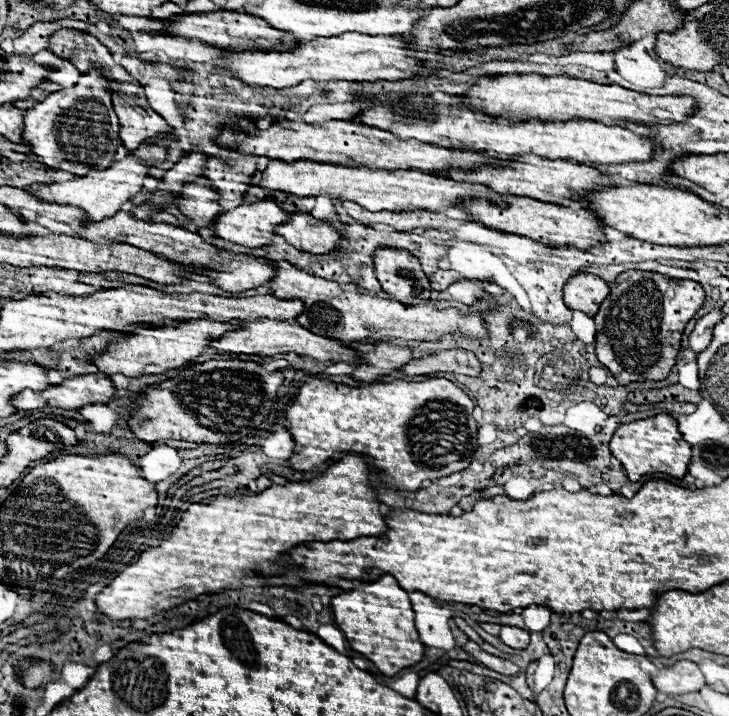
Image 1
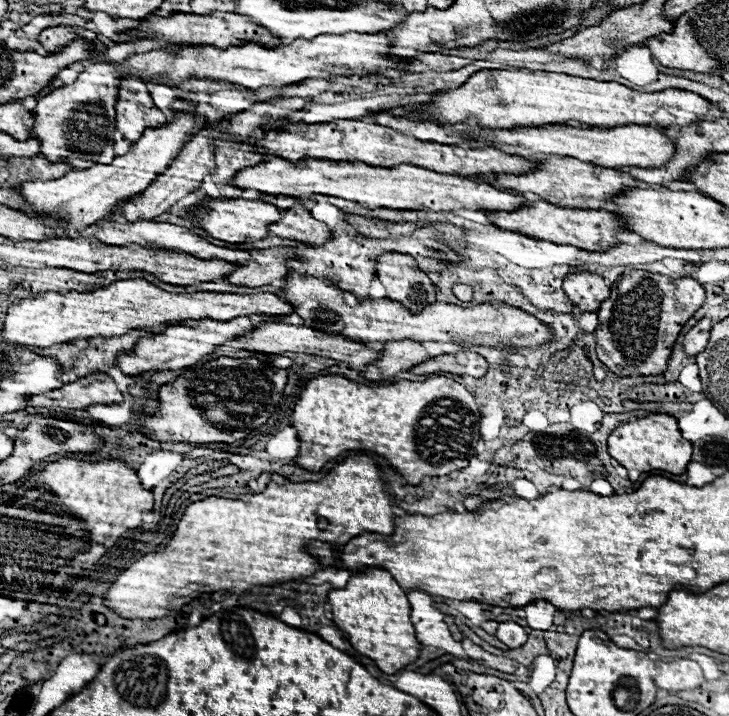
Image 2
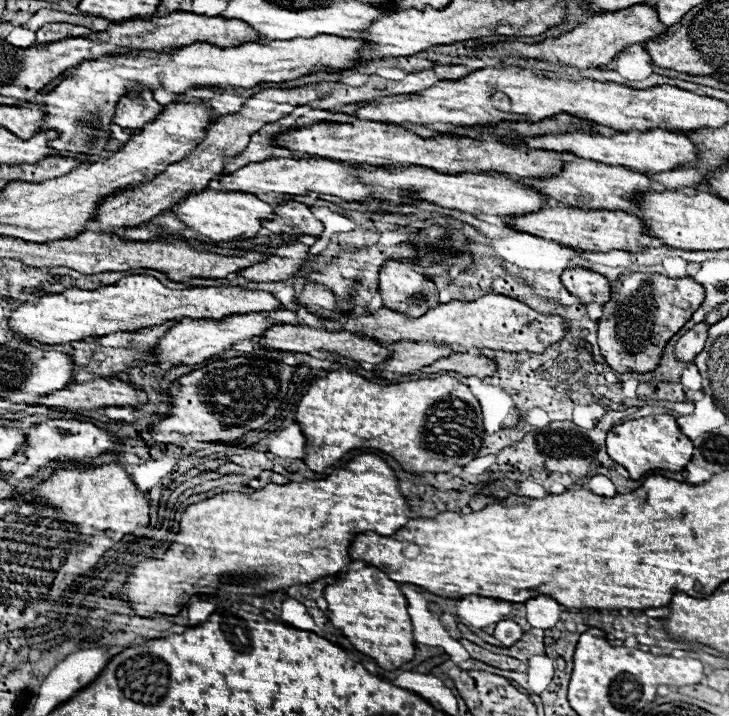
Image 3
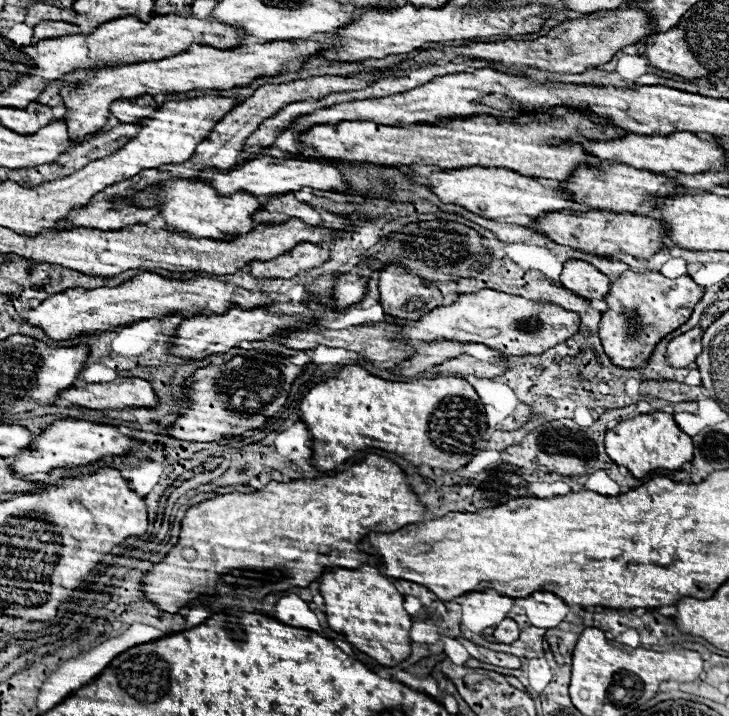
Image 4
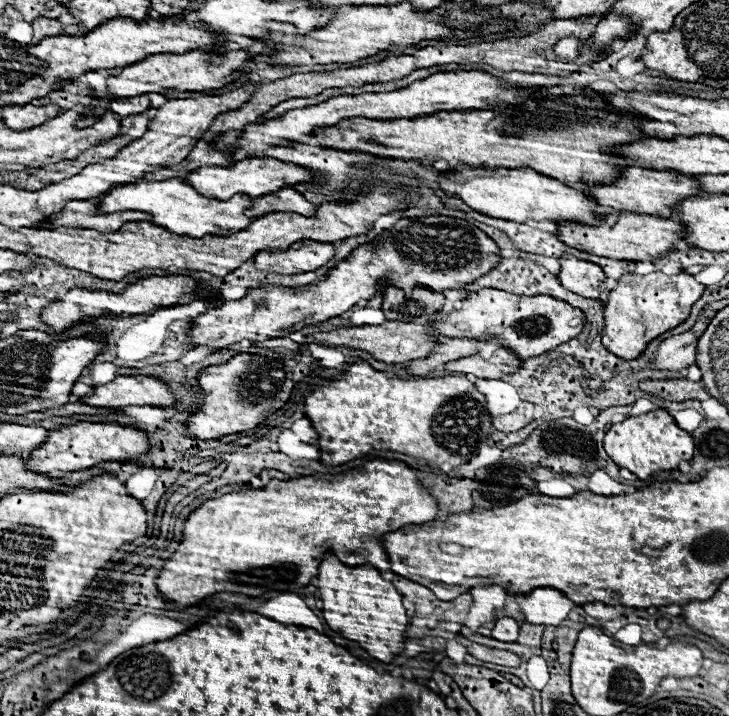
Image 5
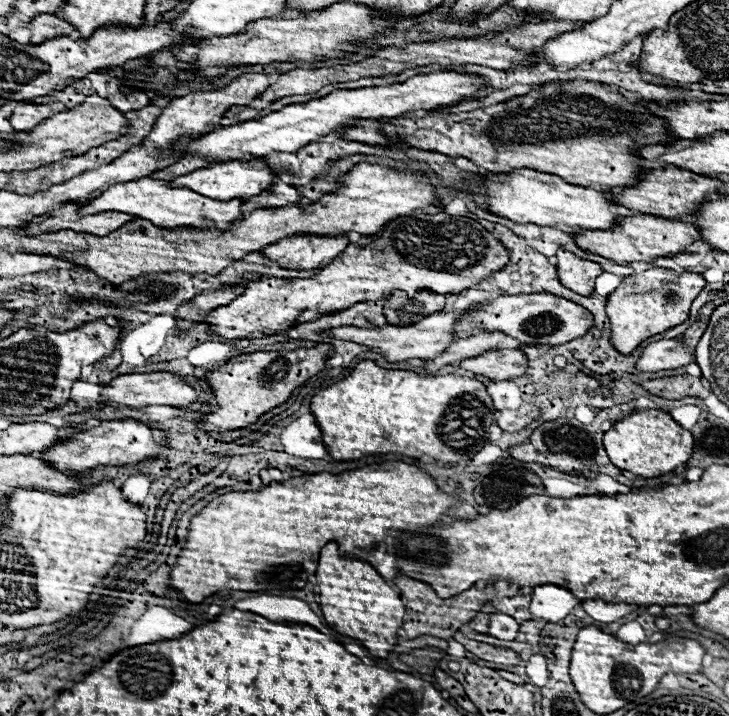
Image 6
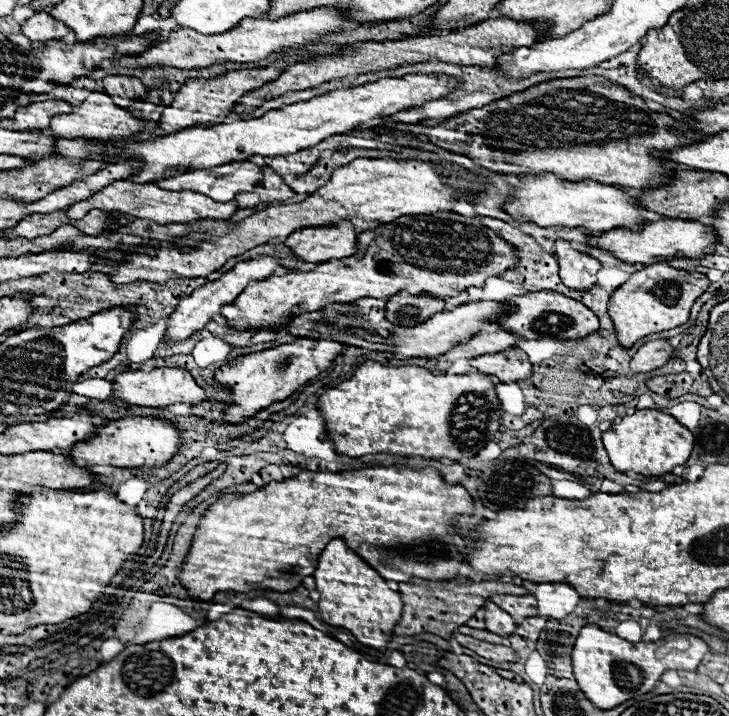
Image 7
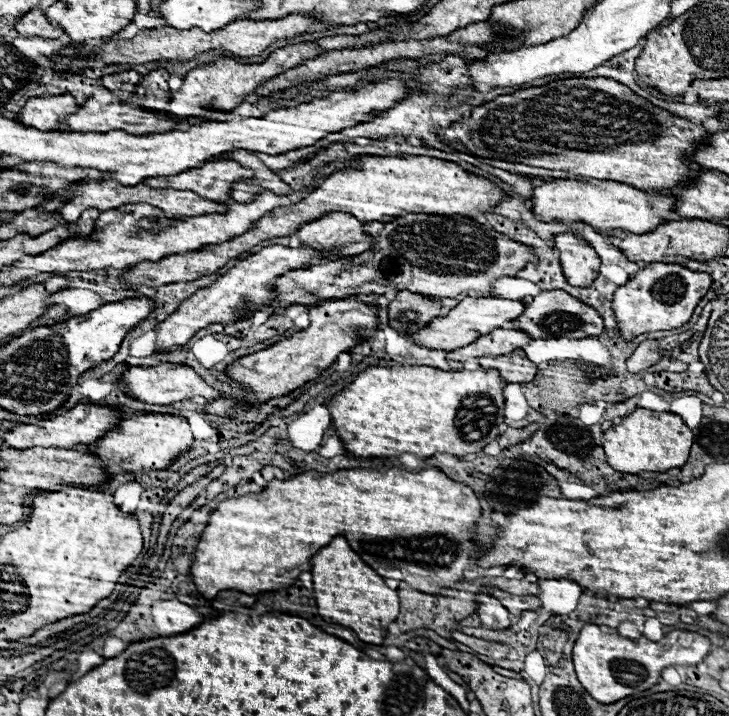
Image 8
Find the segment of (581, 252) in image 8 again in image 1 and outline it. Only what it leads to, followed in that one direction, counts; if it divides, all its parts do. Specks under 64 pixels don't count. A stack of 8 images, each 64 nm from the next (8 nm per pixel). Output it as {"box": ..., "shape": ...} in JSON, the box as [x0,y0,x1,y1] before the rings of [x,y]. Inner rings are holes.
{"box":[564,274,610,316],"shape":[[[576,274],[564,284],[564,302],[572,310],[580,310],[588,316],[594,316],[600,304],[610,294],[608,282],[594,274]]]}

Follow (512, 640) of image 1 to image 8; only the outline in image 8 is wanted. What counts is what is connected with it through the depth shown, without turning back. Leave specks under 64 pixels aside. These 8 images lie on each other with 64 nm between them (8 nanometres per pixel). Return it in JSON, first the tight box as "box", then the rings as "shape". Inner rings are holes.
{"box":[476,594,510,630],"shape":[[[476,594],[478,600],[478,616],[482,620],[484,628],[492,628],[492,630],[506,630],[510,628],[510,612],[490,594]]]}

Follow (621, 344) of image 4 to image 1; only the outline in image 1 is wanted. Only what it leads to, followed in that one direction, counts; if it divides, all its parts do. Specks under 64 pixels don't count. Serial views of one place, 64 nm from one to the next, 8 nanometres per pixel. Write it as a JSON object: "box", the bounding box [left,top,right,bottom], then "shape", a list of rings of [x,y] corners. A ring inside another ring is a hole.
{"box":[594,270,704,384],"shape":[[[628,270],[616,276],[610,284],[610,294],[602,302],[600,312],[594,316],[596,320],[596,356],[598,360],[612,372],[618,384],[632,384],[632,382],[660,382],[666,380],[672,366],[676,364],[680,346],[682,346],[682,332],[686,324],[694,318],[694,314],[704,304],[704,288],[694,280],[672,280],[658,272],[642,272],[642,270]]]}

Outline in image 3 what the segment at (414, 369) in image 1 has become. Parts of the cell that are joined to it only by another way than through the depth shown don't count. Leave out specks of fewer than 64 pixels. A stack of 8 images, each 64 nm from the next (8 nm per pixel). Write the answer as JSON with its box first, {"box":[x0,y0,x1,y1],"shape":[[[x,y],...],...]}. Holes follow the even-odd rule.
{"box":[420,354,496,378],"shape":[[[450,354],[446,358],[436,360],[430,366],[424,366],[420,372],[424,374],[458,372],[462,376],[486,378],[486,376],[492,376],[494,370],[496,370],[496,364],[490,358],[480,358],[480,356],[470,356],[470,354]]]}

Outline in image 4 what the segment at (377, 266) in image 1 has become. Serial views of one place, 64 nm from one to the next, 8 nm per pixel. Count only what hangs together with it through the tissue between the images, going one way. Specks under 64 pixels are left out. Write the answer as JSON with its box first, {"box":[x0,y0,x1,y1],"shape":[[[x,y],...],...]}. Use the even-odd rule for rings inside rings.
{"box":[380,264,442,320],"shape":[[[392,264],[380,272],[380,302],[384,314],[418,320],[424,312],[442,306],[442,294],[434,284],[404,270],[400,264]]]}

